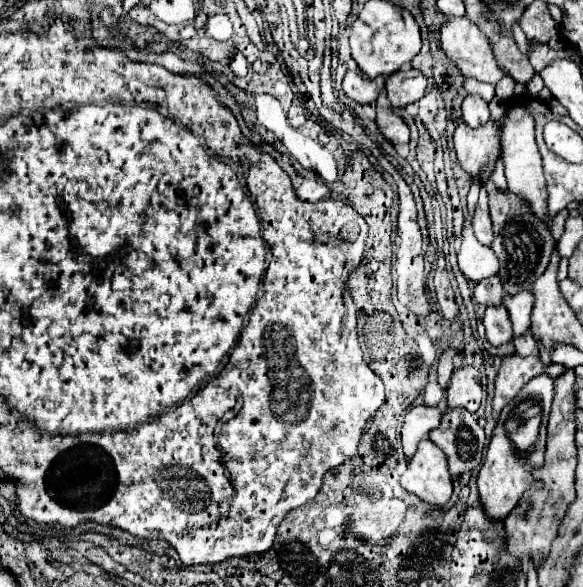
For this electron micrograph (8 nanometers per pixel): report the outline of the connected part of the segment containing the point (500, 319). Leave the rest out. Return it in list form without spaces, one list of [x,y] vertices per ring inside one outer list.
[[[488,306],[486,314],[484,314],[484,328],[486,328],[486,340],[492,346],[500,346],[512,340],[512,326],[510,326],[510,318],[504,306]]]

